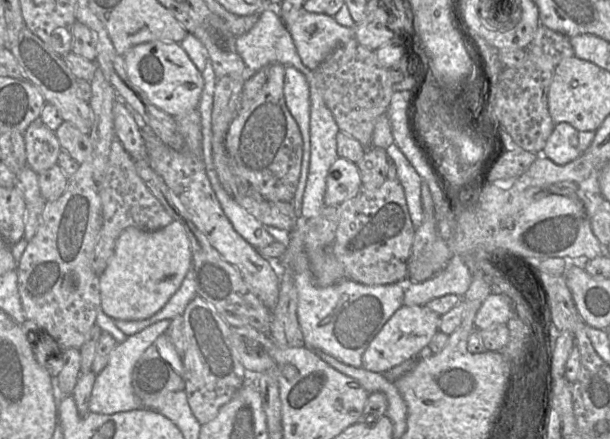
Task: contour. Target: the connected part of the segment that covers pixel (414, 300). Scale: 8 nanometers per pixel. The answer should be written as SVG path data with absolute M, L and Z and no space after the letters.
M453 255L443 270L423 282L407 281L403 305L425 306L433 299L454 294L463 297L472 282L472 274L459 255Z

